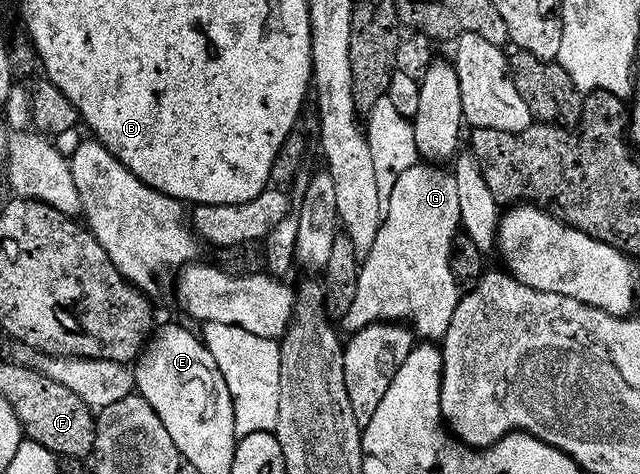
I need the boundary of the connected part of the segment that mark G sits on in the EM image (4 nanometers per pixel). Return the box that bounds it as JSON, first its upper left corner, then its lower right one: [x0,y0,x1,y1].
[343,162,462,341]

